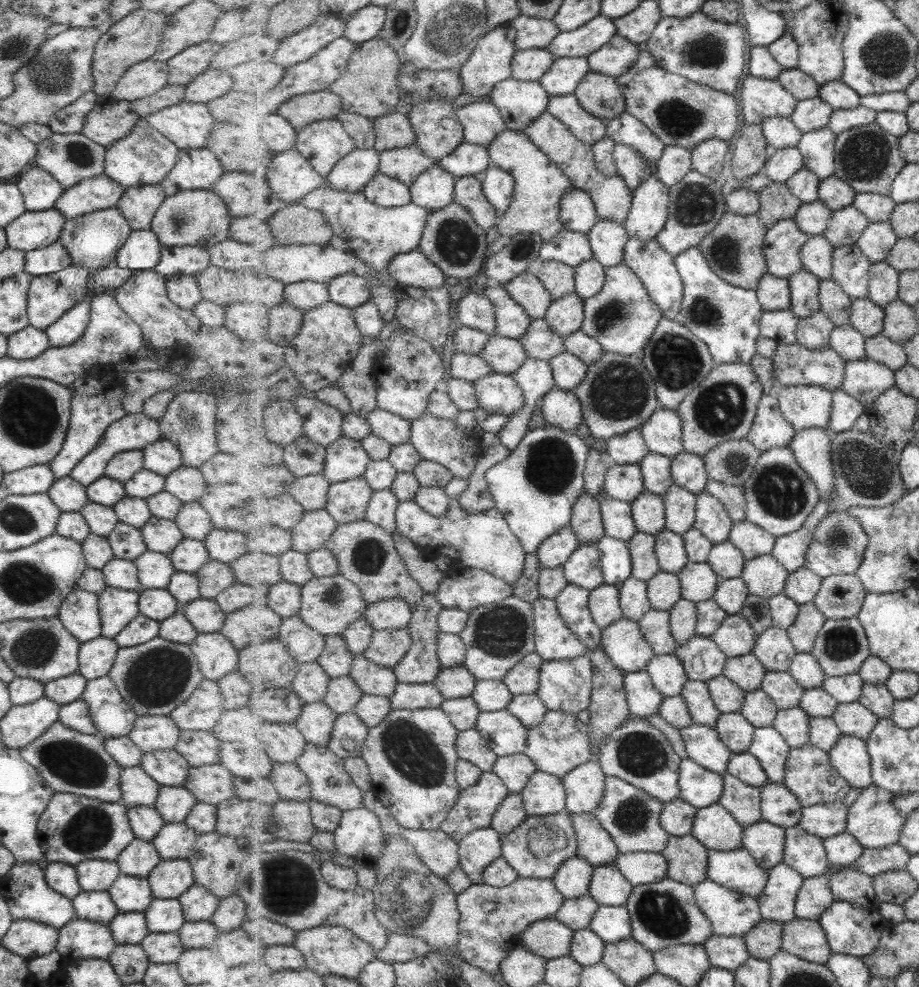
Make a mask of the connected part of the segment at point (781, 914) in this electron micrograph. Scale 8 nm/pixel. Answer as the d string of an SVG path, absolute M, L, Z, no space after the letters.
M784 863L769 870L766 890L757 898L764 918L781 923L795 919L796 900L805 879L801 873Z

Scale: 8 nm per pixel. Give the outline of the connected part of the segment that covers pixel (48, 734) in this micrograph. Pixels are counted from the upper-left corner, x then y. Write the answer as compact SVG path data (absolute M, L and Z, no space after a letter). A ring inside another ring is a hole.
M55 723L39 738L18 749L20 758L42 777L53 793L68 793L103 803L118 803L121 798L119 776L122 770L103 746L98 735L85 735Z

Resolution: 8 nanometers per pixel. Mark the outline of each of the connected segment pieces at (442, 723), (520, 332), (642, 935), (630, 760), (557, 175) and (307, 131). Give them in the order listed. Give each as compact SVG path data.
M417 708L392 710L379 726L370 730L362 749L362 758L371 772L376 796L388 811L405 828L415 830L439 830L462 795L456 779L458 756L458 733L454 721L442 708Z
M503 286L486 288L483 294L495 305L496 334L515 339L526 335L533 319L523 309L523 305L515 301Z
M667 878L660 880L658 883L636 886L626 907L629 909L630 917L632 918L634 928L632 937L654 953L679 944L703 945L715 933L711 919L698 905L698 897L695 896L694 888L691 885L683 884L683 881Z
M627 719L625 725L615 730L609 738L605 738L599 747L601 750L596 760L603 766L606 776L617 776L626 780L664 804L680 798L681 756L666 734L647 724L647 720Z
M505 129L488 146L488 151L493 164L510 172L516 182L514 201L497 224L499 234L512 238L521 233L537 233L544 241L555 239L566 228L560 202L567 189L573 186L570 177L524 131Z
M338 118L312 122L296 135L294 148L326 179L335 165L356 149L356 142Z

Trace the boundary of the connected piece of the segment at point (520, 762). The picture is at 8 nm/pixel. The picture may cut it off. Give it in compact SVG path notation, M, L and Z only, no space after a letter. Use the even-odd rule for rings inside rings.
M527 754L503 756L498 758L493 772L503 780L510 793L521 793L527 787L532 775L538 772L538 766Z

